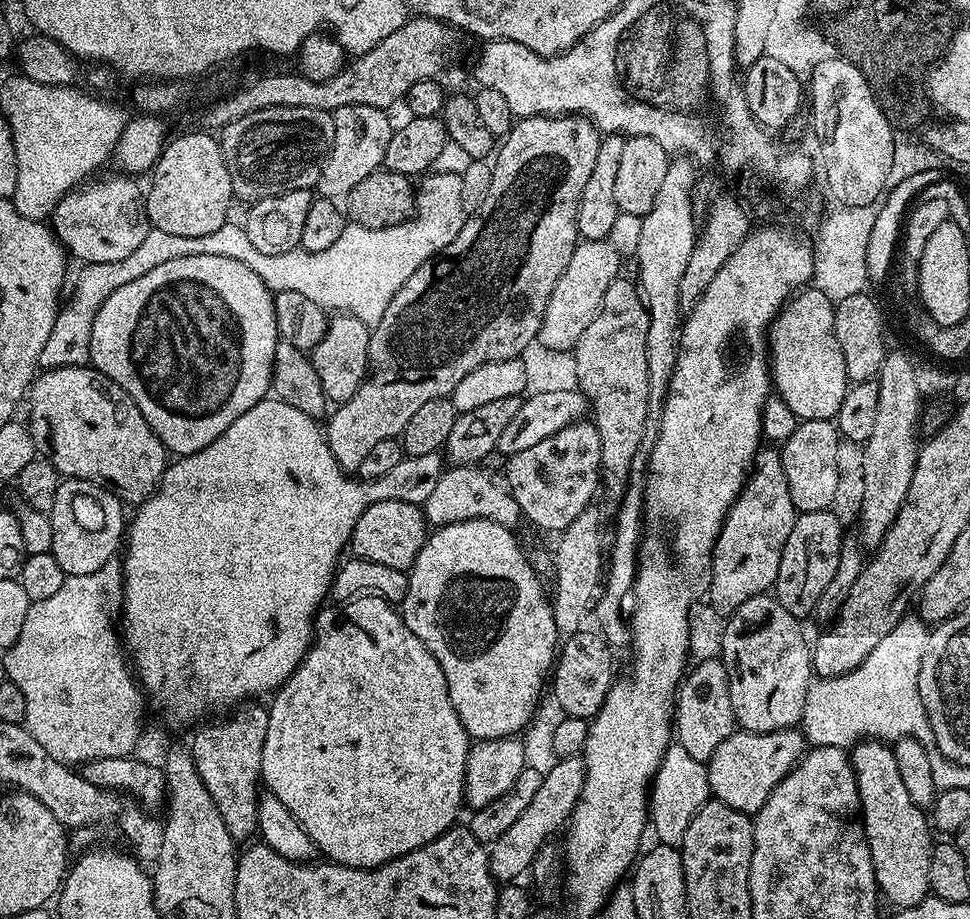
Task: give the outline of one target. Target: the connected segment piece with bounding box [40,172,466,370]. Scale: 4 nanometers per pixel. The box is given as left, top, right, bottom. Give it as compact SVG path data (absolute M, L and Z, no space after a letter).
M432 172L420 182L416 188L416 214L411 220L389 228L367 228L349 223L342 230L338 242L321 252L297 250L273 256L262 254L254 250L244 225L240 222L223 224L214 230L214 234L202 234L198 238L182 238L182 234L166 234L166 230L149 227L138 250L133 250L128 257L118 262L98 262L81 267L76 289L69 300L67 297L66 303L56 315L54 330L50 330L46 346L42 346L40 368L47 370L75 364L87 365L90 334L94 330L94 318L102 302L106 302L106 298L110 298L118 286L126 286L126 282L134 282L134 278L150 274L154 266L162 266L162 262L174 262L174 258L190 258L194 254L234 258L250 266L250 270L254 270L254 274L258 274L258 278L262 278L262 282L273 293L301 293L325 310L336 308L332 310L374 326L382 322L382 314L386 314L390 298L394 298L402 286L406 286L406 278L410 278L410 274L414 274L422 262L450 246L450 242L458 238L458 230L462 230L466 219L462 206L462 178L458 174Z

